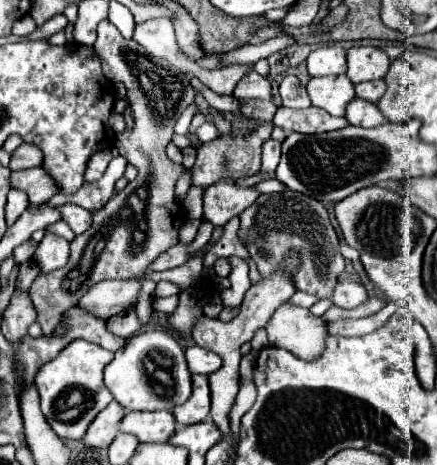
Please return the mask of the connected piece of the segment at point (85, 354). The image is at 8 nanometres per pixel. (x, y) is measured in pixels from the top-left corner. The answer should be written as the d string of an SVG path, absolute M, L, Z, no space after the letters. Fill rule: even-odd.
M73 339L53 361L45 363L37 375L35 375L35 385L39 389L39 397L41 397L41 411L47 419L47 423L53 427L53 431L61 437L61 439L81 439L89 427L89 423L95 419L95 415L113 401L109 389L103 385L103 367L113 359L113 353L103 349L101 345L97 343L91 343L91 341L85 341L85 339ZM71 389L83 389L83 391L89 391L89 397L91 397L91 405L89 409L75 421L61 421L59 419L59 413L65 411L65 403L67 403L67 397L71 393Z

